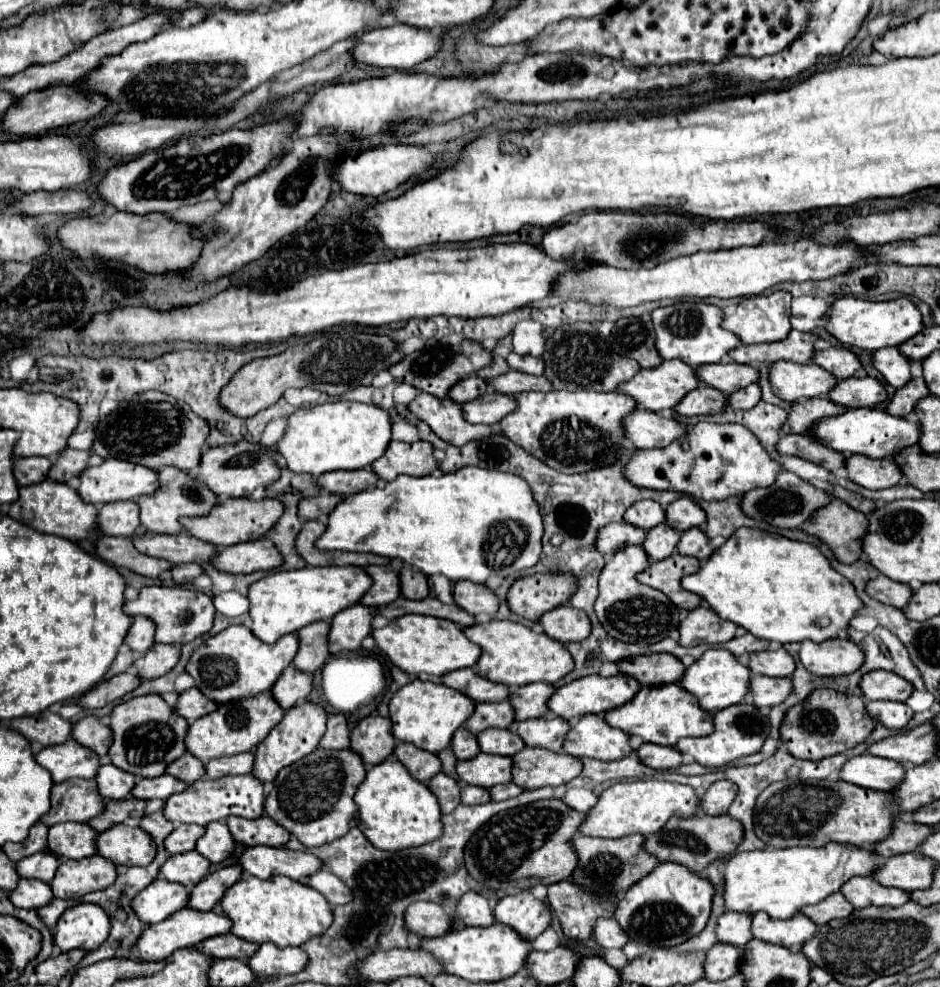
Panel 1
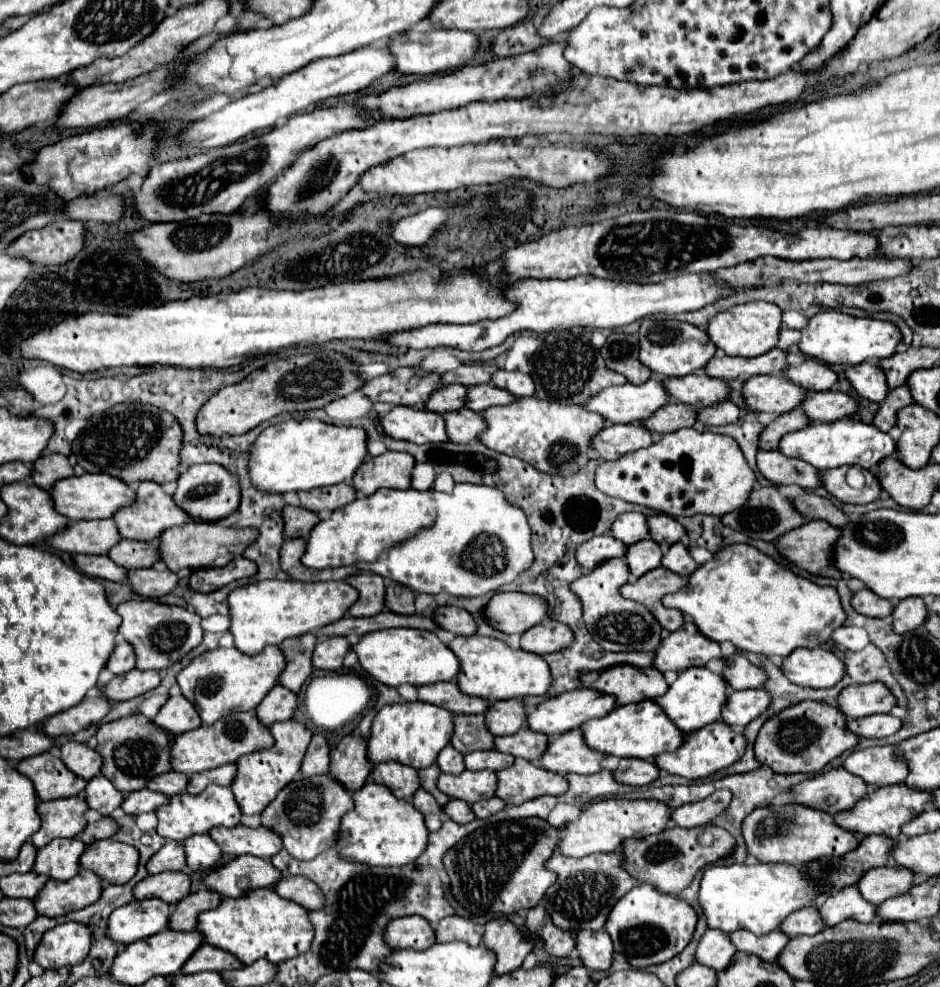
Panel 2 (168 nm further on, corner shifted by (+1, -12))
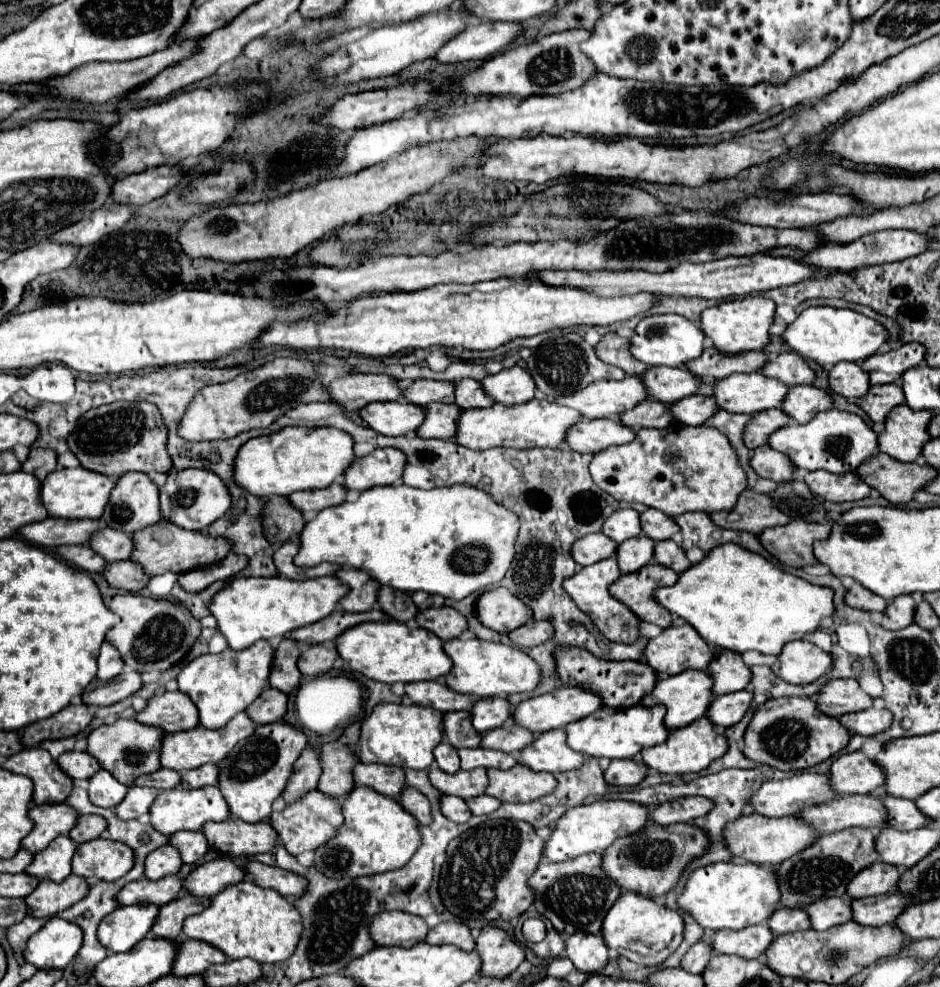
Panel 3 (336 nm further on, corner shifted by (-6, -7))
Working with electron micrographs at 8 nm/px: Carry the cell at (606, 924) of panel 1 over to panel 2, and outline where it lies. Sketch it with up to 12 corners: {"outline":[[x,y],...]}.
{"outline":[[579,930],[585,968],[609,970],[613,942],[605,930]]}

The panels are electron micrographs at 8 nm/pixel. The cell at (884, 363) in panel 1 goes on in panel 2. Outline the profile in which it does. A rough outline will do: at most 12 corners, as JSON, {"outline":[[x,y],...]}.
{"outline":[[873,362],[849,366],[845,374],[861,398],[883,402],[885,372]]}

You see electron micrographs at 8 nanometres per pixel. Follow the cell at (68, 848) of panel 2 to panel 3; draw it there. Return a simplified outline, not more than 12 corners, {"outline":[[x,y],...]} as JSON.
{"outline":[[68,835],[56,837],[24,873],[64,881],[76,845]]}

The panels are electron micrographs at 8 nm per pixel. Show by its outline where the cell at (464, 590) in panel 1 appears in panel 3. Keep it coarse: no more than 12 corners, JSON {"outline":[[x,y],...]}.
{"outline":[[430,607],[416,623],[442,641],[466,629],[466,617],[454,607]]}

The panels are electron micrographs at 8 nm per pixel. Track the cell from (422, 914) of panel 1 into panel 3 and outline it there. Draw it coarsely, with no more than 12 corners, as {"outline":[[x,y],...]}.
{"outline":[[382,911],[370,923],[376,947],[412,947],[428,935],[422,917]]}

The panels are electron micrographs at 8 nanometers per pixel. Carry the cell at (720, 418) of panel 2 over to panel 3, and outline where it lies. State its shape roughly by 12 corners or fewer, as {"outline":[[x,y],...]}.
{"outline":[[690,395],[670,405],[674,421],[702,425],[716,409],[712,397]]}

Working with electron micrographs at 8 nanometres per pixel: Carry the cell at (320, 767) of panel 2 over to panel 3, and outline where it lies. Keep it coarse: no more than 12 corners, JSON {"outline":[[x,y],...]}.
{"outline":[[306,747],[294,763],[284,803],[292,805],[316,789],[320,761]]}

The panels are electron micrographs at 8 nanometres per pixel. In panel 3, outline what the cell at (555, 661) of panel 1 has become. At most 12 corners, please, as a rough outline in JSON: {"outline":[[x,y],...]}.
{"outline":[[452,639],[446,685],[508,697],[540,681],[536,661],[510,645]]}

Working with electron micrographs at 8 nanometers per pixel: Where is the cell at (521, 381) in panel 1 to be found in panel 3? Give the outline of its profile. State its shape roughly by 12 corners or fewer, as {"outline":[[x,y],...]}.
{"outline":[[472,379],[454,383],[460,409],[490,407],[480,383]]}

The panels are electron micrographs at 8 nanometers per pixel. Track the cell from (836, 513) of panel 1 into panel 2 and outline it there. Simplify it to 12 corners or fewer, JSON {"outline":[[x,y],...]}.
{"outline":[[811,520],[781,536],[781,556],[811,574],[841,578],[841,528]]}

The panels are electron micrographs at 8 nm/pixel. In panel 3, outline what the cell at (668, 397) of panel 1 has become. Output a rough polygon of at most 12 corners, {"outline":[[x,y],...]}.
{"outline":[[640,379],[594,381],[556,403],[616,419],[646,397]]}

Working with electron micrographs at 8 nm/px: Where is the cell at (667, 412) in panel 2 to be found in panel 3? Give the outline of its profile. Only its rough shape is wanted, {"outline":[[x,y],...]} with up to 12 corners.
{"outline":[[646,399],[620,413],[620,423],[664,429],[672,425],[668,405]]}

